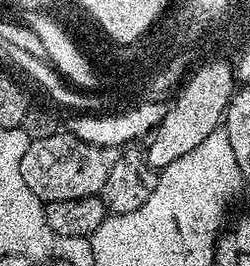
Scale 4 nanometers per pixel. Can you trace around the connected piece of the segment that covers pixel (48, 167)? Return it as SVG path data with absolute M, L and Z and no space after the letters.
M61 130L32 139L21 158L21 178L25 178L25 186L46 203L99 196L110 168L109 160L104 156L106 153L100 147L81 139L76 133L65 132Z

